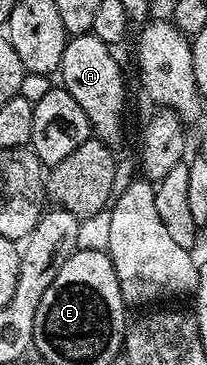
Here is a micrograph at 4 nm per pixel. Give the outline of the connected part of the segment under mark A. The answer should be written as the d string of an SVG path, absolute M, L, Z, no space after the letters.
M78 33L65 42L63 59L59 70L60 84L69 92L71 99L83 107L96 140L106 145L116 146L121 137L121 124L125 117L125 77L117 62L114 50L103 39L91 33Z

